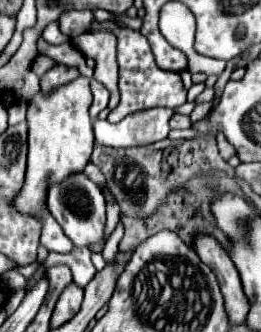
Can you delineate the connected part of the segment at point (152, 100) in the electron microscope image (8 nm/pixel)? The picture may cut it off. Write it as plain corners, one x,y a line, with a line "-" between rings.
103,22
103,28
115,30
115,36
119,38
117,64
119,64
119,96
121,98
119,98
119,104
111,110
111,114
107,118
111,124
121,122
127,114
131,114
131,108
135,108
135,112
155,108
155,106
177,108
187,102
187,90
181,82
181,74
167,72
157,66
157,62
151,54
151,46
141,32
131,30
131,28
119,28
111,22

